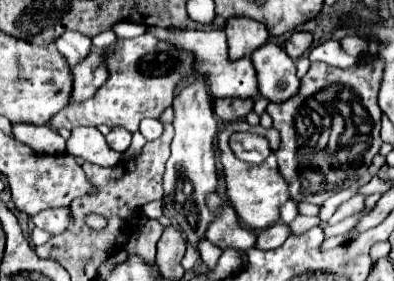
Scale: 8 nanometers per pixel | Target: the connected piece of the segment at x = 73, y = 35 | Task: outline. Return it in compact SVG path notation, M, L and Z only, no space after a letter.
M69 31L69 33L63 33L57 39L57 49L65 55L69 65L75 65L77 61L81 61L81 59L85 59L89 55L91 39L77 33L77 31Z

